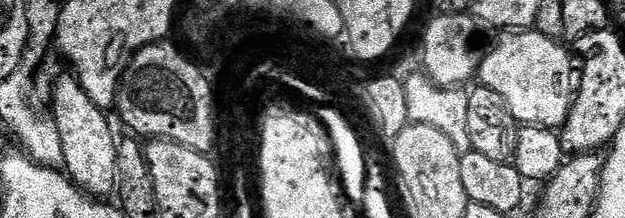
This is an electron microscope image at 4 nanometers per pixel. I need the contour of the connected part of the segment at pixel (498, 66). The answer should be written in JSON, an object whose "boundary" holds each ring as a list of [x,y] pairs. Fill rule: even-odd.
{"boundary":[[[538,28],[507,32],[502,35],[499,43],[492,45],[483,55],[479,66],[478,81],[484,86],[493,88],[505,104],[509,104],[509,112],[513,112],[516,122],[524,126],[543,126],[546,130],[562,127],[563,121],[569,116],[571,103],[575,100],[577,89],[577,66],[571,63],[571,54],[566,45],[555,42],[545,36]]]}

